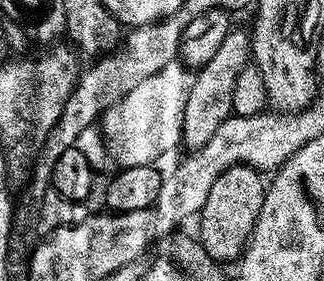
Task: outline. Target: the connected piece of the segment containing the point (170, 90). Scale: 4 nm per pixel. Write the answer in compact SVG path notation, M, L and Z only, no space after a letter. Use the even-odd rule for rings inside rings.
M181 62L156 70L152 78L144 78L140 86L128 90L120 102L102 115L100 131L106 141L106 150L111 161L118 163L119 169L134 166L153 165L161 156L166 156L174 147L183 143L182 127L184 110L192 90L195 73Z

